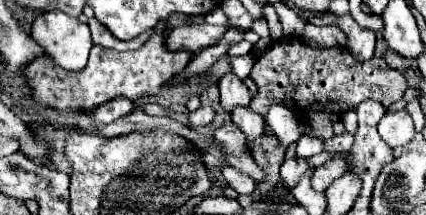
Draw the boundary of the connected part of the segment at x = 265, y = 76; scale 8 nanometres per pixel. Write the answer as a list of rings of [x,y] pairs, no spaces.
[[[295,37],[274,41],[255,62],[251,78],[259,88],[259,94],[251,100],[251,110],[265,116],[271,104],[283,104],[303,122],[311,120],[317,112],[325,112],[331,120],[339,120],[337,106],[333,106],[339,100],[347,102],[349,108],[355,108],[363,100],[373,98],[389,108],[407,90],[405,76],[395,68],[389,68],[383,58],[359,62],[343,46],[311,48]]]

